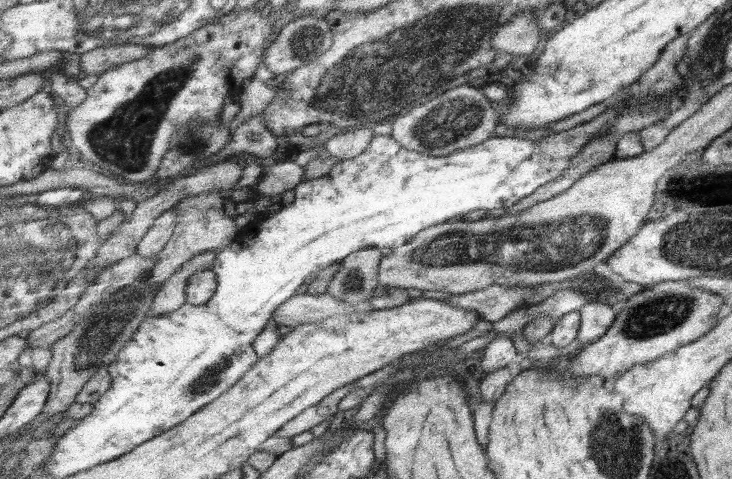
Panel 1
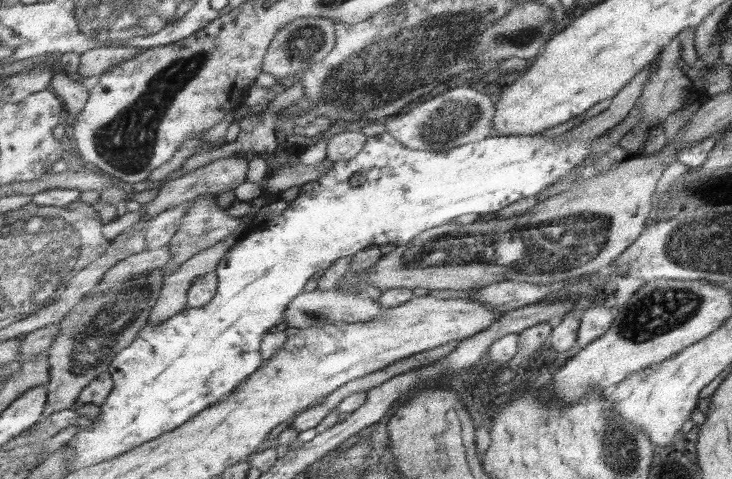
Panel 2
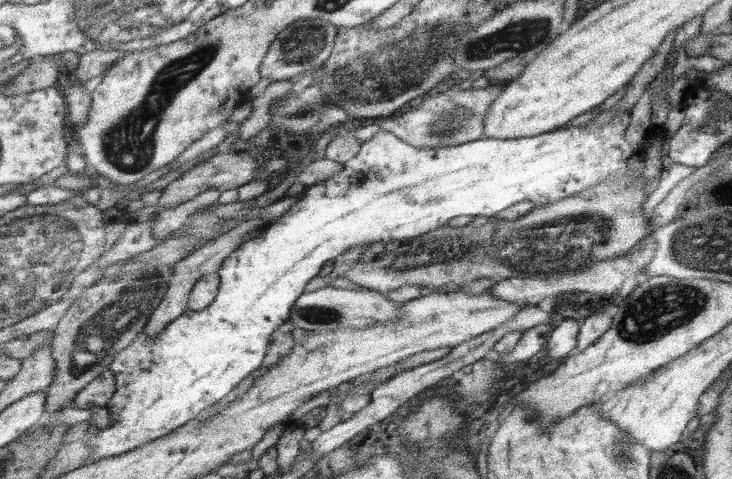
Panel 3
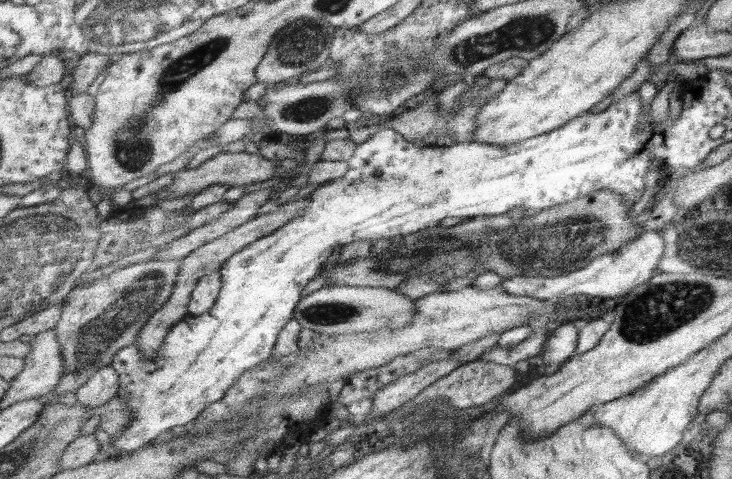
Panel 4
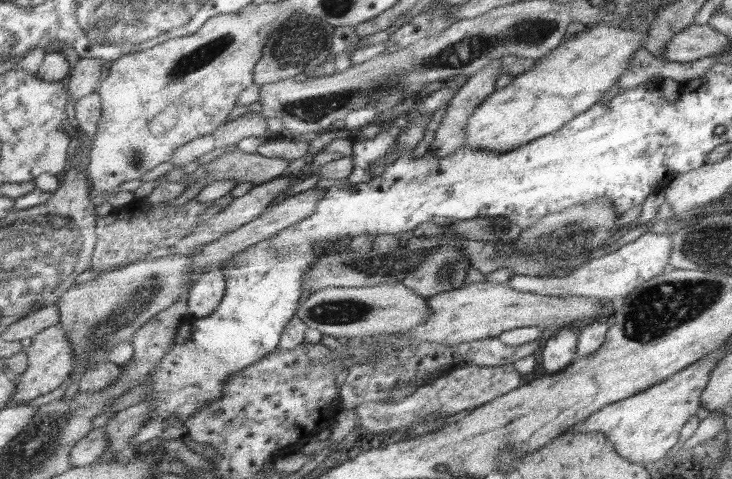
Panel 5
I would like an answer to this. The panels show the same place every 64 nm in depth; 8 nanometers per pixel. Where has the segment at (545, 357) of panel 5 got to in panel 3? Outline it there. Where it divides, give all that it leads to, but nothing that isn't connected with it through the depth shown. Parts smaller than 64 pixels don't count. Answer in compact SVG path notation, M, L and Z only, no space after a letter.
M573 318L561 319L552 331L546 345L548 356L555 360L567 359L578 344L580 326Z

